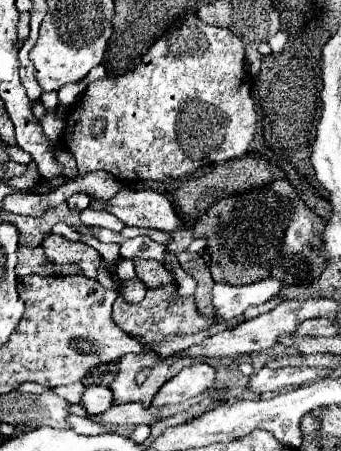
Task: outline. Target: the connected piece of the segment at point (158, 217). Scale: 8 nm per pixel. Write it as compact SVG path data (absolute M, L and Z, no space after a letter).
M123 188L111 200L97 200L97 210L117 216L125 226L173 232L183 228L171 202L153 190Z

